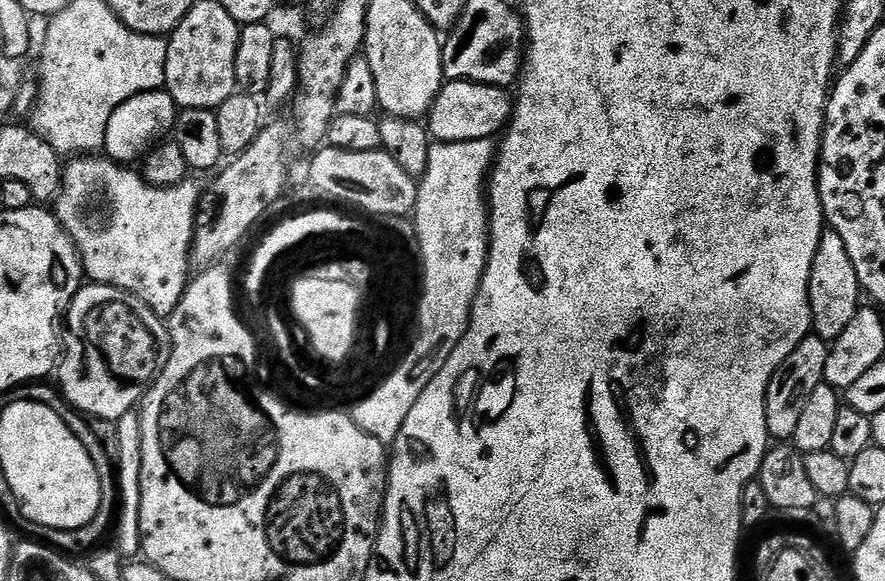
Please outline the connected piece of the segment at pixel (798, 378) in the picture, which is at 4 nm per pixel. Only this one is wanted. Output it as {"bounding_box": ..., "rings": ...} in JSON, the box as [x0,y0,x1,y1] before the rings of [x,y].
{"bounding_box":[766,334,830,442],"rings":[[[815,334],[807,336],[774,370],[770,378],[770,386],[766,390],[766,426],[769,437],[776,442],[791,441],[794,429],[806,407],[810,394],[814,394],[814,386],[824,383],[826,358],[830,351],[829,341],[820,339]]]}

